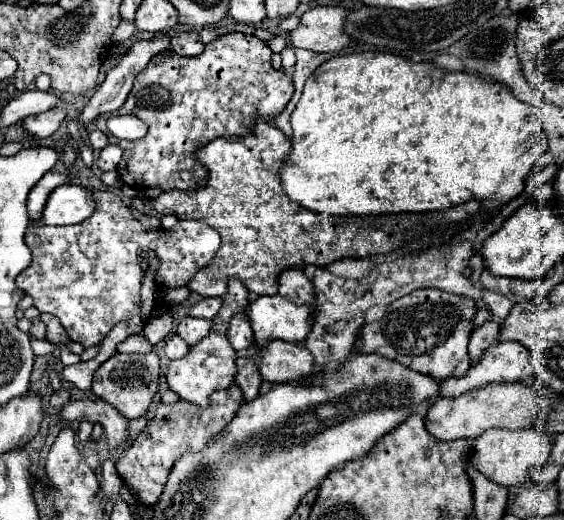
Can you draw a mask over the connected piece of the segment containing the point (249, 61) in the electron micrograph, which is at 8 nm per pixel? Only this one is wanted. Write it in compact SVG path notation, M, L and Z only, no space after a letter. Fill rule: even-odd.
M227 33L221 39L211 41L205 45L205 51L197 57L181 57L173 53L171 49L155 55L151 63L135 77L133 89L125 101L125 105L119 111L113 113L103 113L95 119L97 129L101 129L107 137L109 143L119 145L123 149L121 163L117 165L117 173L121 181L133 189L147 189L147 187L159 187L161 191L169 189L197 189L207 181L207 169L199 165L193 157L193 153L207 145L209 141L217 137L231 137L231 135L247 135L247 125L251 125L255 119L253 117L263 117L271 119L283 111L287 101L293 95L293 81L283 73L271 67L271 49L267 43L263 43L255 35L245 35L245 33ZM111 115L135 115L143 123L147 123L149 131L143 139L137 141L123 141L113 137L105 121Z

